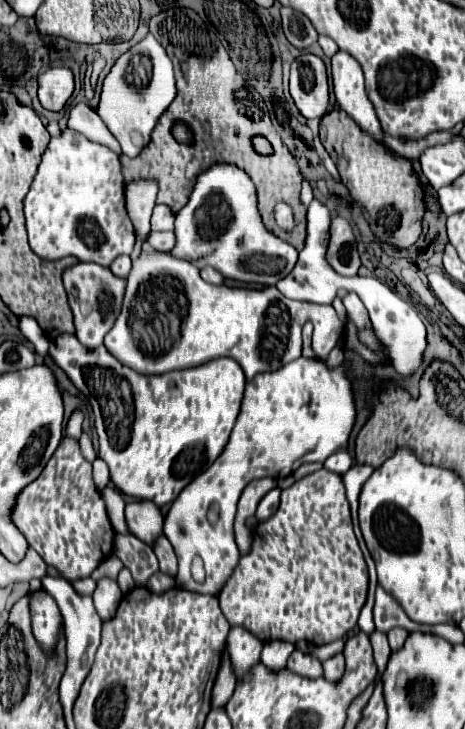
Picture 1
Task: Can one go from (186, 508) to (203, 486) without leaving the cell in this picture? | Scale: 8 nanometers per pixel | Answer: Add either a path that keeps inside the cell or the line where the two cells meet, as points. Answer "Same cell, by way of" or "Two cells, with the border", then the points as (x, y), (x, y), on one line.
Same cell, by way of (197, 497)

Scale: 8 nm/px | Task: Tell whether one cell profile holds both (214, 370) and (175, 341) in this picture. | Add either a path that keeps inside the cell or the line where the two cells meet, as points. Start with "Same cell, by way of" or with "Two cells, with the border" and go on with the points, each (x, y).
Two cells, with the border (126, 365), (143, 375), (162, 375), (171, 371), (198, 367), (213, 359), (230, 357), (237, 361), (241, 369), (243, 369), (246, 382)

